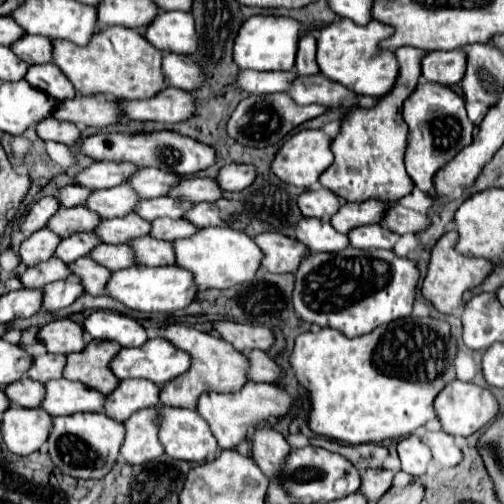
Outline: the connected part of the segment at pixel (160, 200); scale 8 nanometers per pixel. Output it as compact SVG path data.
M157 197L157 199L143 199L141 205L135 209L135 213L147 221L153 221L159 217L181 219L191 207L193 205L189 201L181 201L175 197Z

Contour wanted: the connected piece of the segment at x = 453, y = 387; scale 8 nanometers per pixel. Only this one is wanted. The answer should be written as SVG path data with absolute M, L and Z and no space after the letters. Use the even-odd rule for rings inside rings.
M453 381L447 385L435 399L435 411L437 417L443 425L443 431L459 437L469 437L477 433L483 425L487 425L497 413L499 413L499 403L493 397L493 393L485 387L479 387L475 383L465 383L465 381Z

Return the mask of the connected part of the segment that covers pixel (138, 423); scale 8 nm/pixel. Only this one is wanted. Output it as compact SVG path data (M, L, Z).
M155 407L141 409L125 421L125 443L121 449L121 457L131 463L147 463L165 453L157 433L159 433L159 411Z

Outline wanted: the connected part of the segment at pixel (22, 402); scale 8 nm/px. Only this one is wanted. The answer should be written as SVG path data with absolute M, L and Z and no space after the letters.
M23 377L23 381L15 381L15 385L9 385L5 393L11 399L11 403L19 407L39 407L45 397L45 385Z

